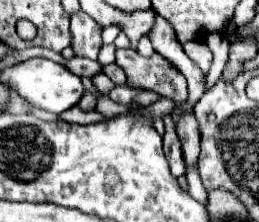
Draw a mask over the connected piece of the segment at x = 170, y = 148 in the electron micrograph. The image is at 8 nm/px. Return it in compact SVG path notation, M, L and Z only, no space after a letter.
M172 116L162 118L164 120L164 154L168 158L170 164L170 172L178 178L186 174L186 166L184 166L184 156L180 150L180 140L176 138L176 126Z

